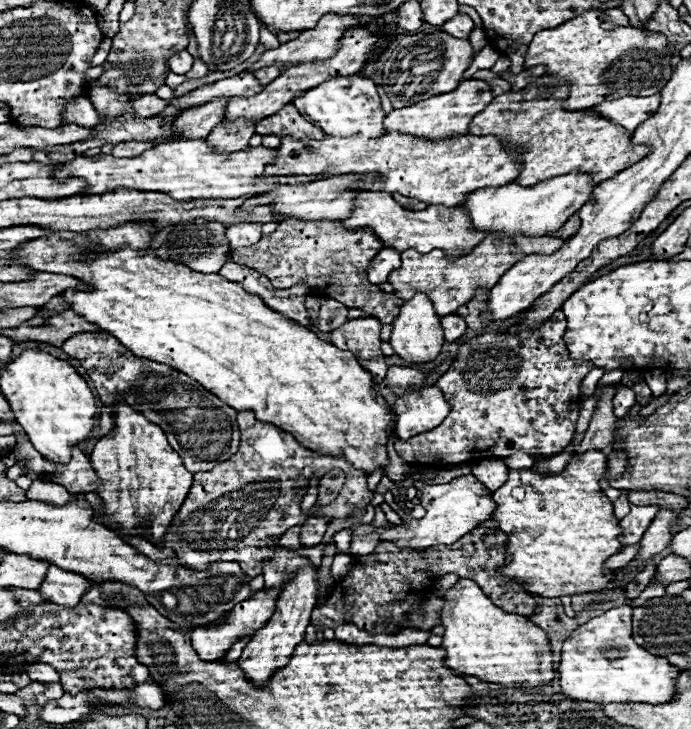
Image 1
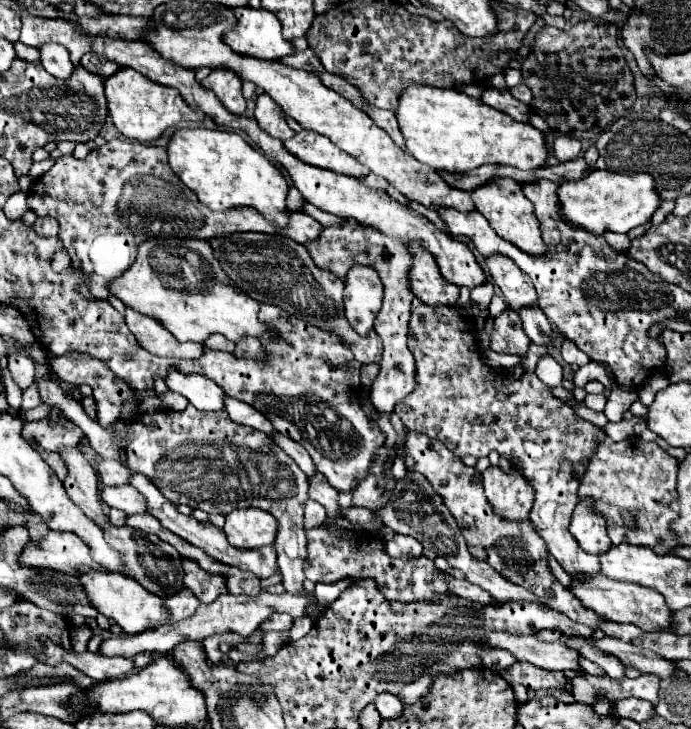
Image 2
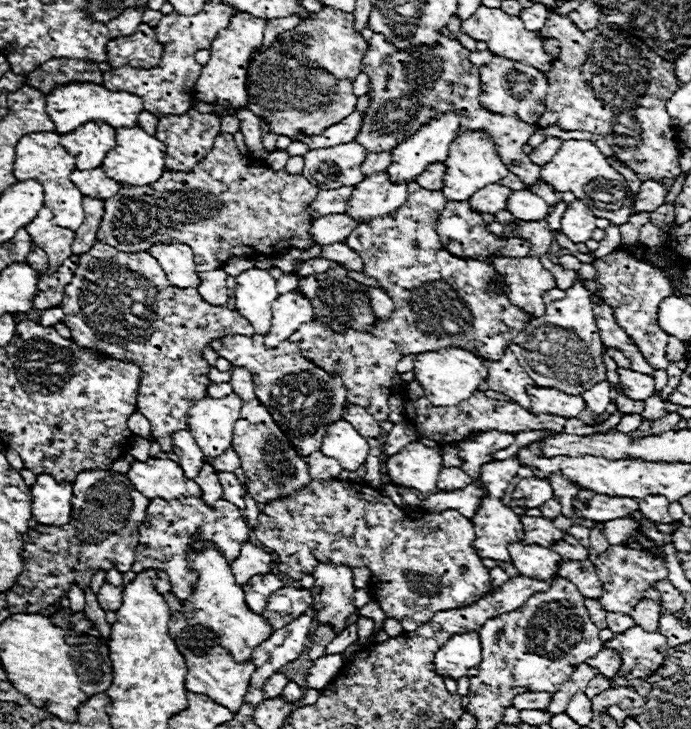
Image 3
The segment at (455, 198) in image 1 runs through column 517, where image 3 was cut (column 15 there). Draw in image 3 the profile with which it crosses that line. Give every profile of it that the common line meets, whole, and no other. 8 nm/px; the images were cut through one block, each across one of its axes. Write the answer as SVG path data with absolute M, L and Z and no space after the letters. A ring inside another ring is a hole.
M36 132L26 134L16 144L16 158L14 158L14 176L16 180L36 180L44 186L44 206L52 210L56 224L62 228L76 230L84 222L84 210L82 210L82 194L80 190L70 182L70 172L76 168L76 158L68 154L60 142L56 132Z

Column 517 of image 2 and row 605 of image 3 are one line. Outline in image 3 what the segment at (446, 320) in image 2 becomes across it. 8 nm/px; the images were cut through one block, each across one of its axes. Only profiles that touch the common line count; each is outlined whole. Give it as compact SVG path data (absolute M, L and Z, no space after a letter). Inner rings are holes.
M314 480L304 492L294 492L294 496L266 504L258 516L258 528L254 534L268 552L278 556L278 572L290 580L302 580L304 574L312 574L322 562L348 568L368 568L372 572L368 594L380 604L386 618L400 622L404 632L414 632L440 610L470 606L490 592L490 572L482 566L482 558L476 556L476 550L472 548L476 534L466 516L460 516L460 512L400 508L392 498L370 488L360 488L352 482Z

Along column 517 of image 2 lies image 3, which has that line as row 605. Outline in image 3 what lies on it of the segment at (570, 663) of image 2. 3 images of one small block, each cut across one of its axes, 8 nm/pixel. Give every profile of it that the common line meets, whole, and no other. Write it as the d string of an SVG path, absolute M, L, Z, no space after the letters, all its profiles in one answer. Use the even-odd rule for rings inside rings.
M648 598L640 600L640 604L636 604L636 608L628 614L636 624L640 624L640 628L644 628L646 632L654 632L660 620L660 606Z

